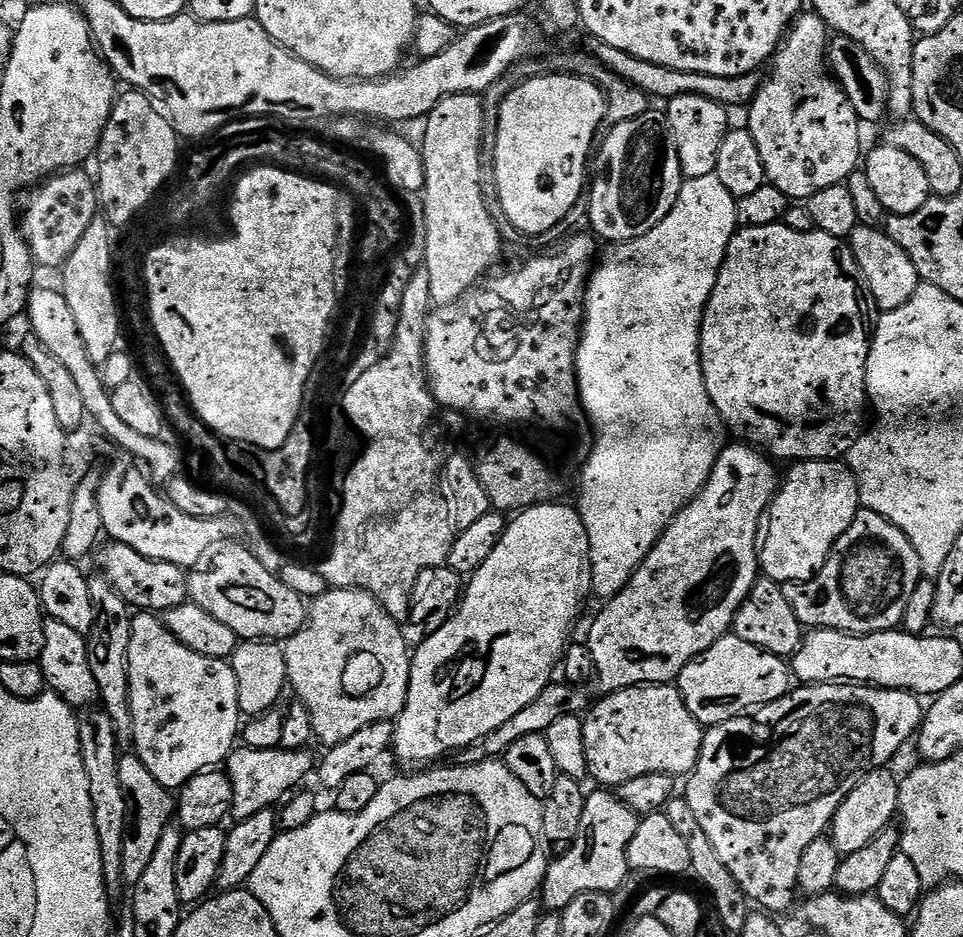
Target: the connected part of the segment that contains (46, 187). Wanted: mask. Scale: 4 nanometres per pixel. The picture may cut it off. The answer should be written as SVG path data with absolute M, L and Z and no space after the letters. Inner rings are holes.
M84 170L61 172L49 176L23 197L22 215L19 217L20 233L39 267L41 264L44 268L63 269L70 254L74 254L78 242L82 242L82 234L90 230L90 222L98 219L98 184L89 176Z

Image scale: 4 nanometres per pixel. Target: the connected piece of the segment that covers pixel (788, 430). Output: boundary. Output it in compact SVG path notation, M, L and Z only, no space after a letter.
M782 222L757 228L740 228L733 236L728 252L724 256L718 282L714 286L712 297L708 299L708 307L704 310L704 321L700 327L700 365L704 371L706 390L721 420L731 431L732 428L736 431L735 439L757 450L763 450L777 461L840 460L847 457L854 442L866 427L866 409L869 407L866 362L872 349L872 342L868 308L870 309L870 297L864 277L860 274L860 267L851 247L845 241L825 232L790 230Z

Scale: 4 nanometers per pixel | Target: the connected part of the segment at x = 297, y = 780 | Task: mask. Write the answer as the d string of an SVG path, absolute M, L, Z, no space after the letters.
M243 746L237 747L235 751L233 751L232 755L228 757L226 761L226 771L228 773L228 777L230 778L230 782L232 783L232 803L230 805L230 812L236 820L245 820L246 818L250 818L254 814L258 814L262 810L266 810L267 808L275 809L277 805L281 803L291 793L293 790L299 789L301 787L300 784L304 779L308 776L308 771L313 771L314 768L314 756L312 760L313 753L308 750L286 750L285 748L271 748L270 750L254 750L253 748L246 748Z

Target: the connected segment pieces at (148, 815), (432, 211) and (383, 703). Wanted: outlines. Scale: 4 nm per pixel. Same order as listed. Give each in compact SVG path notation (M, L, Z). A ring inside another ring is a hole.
M121 755L118 762L118 782L122 782L122 794L126 794L126 810L128 811L128 829L126 830L126 842L122 854L122 874L125 885L131 886L142 878L150 858L154 858L154 850L158 847L158 841L162 834L173 823L176 811L176 800L173 793L150 770L146 770L139 755Z
M463 92L442 98L439 108L427 116L424 126L422 151L426 182L422 193L422 268L430 278L433 297L456 302L489 271L487 268L499 258L502 246L496 220L486 210L479 180L478 154L485 132L481 97L474 92Z
M328 588L310 604L310 615L302 630L282 647L286 658L288 684L297 692L299 703L310 710L312 735L324 746L346 742L362 726L383 720L395 721L406 706L412 658L410 644L404 637L401 621L390 618L390 614L360 588Z

